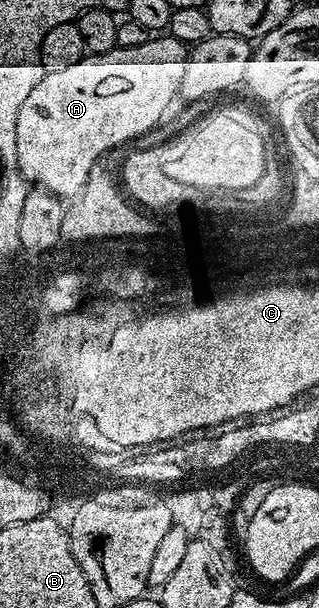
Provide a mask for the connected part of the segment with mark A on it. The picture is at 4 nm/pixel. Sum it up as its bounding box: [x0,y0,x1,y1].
[16,34,188,198]

